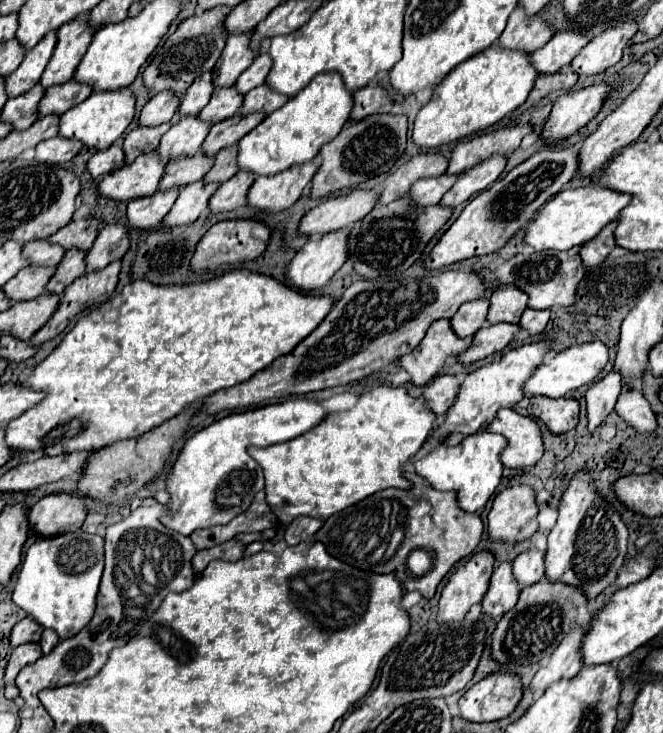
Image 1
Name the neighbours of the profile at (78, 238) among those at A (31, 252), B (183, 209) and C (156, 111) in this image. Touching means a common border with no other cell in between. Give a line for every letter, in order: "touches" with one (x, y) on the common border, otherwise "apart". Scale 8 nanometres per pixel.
A: touches (58, 243)
B: apart
C: apart

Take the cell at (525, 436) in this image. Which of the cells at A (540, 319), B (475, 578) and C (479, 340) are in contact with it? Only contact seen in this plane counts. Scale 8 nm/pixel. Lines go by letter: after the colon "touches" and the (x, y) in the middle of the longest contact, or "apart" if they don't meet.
A: apart
B: apart
C: apart

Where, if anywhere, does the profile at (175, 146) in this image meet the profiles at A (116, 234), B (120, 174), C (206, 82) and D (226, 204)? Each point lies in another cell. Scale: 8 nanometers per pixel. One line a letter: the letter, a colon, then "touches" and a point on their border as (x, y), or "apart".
A: apart
B: touches (161, 155)
C: touches (187, 115)
D: apart

